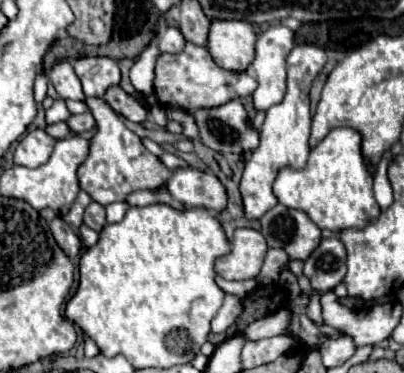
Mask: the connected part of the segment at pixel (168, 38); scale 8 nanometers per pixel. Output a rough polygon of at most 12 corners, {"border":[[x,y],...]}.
{"border":[[167,28],[159,36],[159,50],[179,54],[185,38],[179,28]]}

